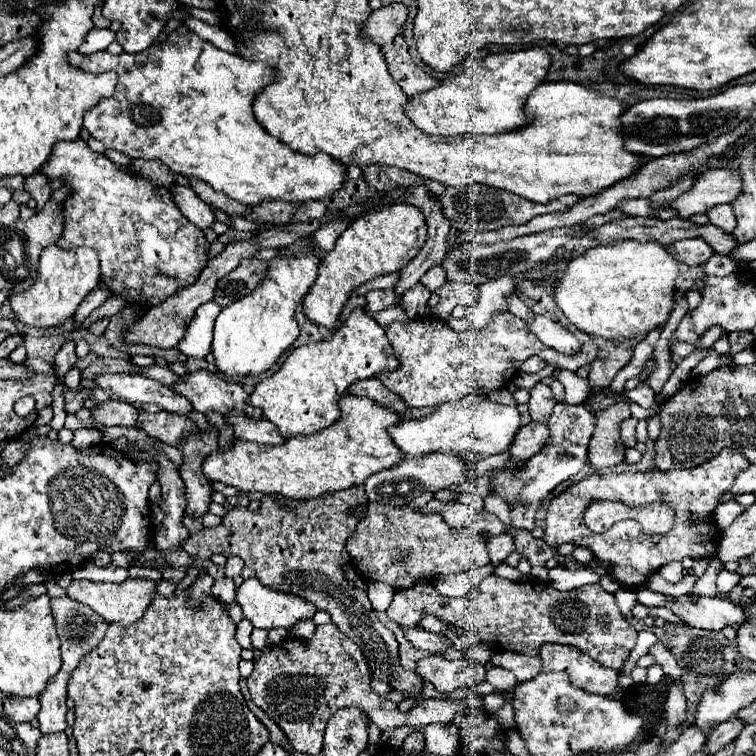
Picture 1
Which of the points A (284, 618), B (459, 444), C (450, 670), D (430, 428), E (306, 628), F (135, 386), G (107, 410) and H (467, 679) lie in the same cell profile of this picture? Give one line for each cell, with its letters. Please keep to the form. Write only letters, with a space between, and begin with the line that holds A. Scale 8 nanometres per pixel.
A
B D
C H
E
F
G

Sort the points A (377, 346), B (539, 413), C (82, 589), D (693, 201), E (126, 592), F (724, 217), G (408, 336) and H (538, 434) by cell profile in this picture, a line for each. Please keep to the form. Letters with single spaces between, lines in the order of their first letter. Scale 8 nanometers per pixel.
A
B
C E
D
F
G
H

